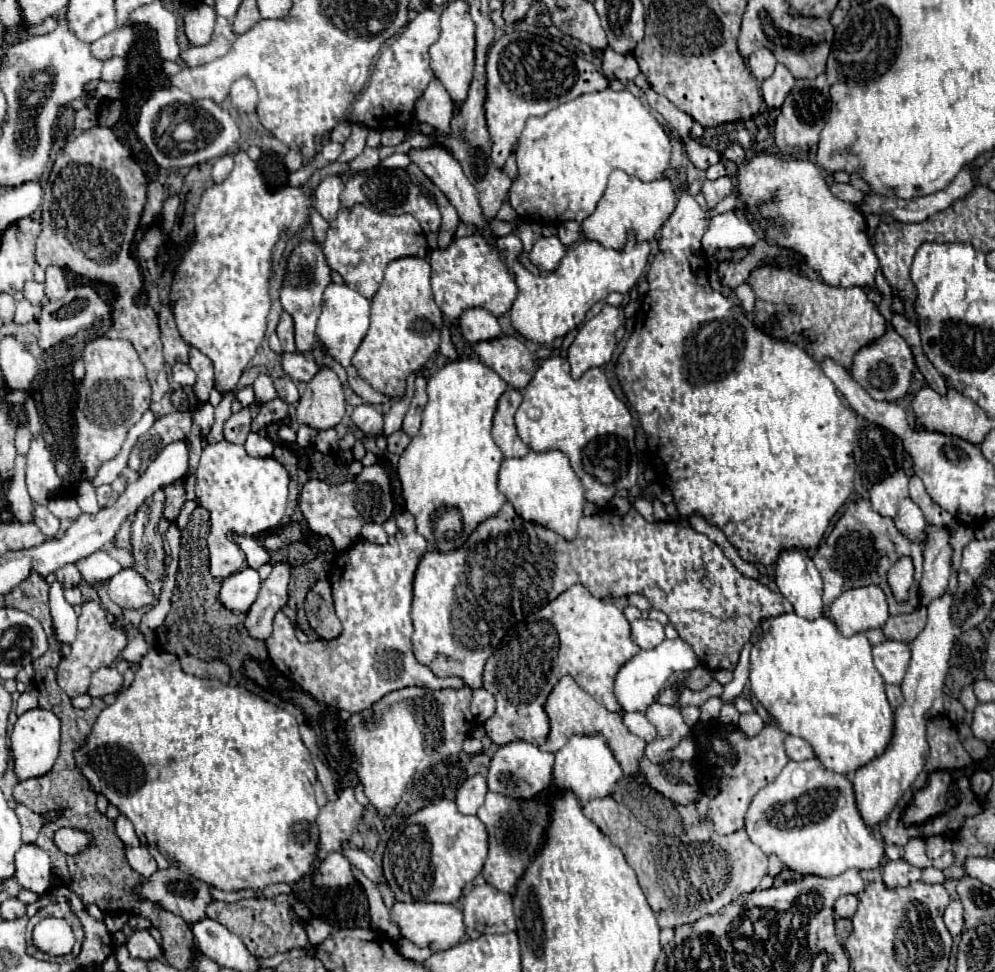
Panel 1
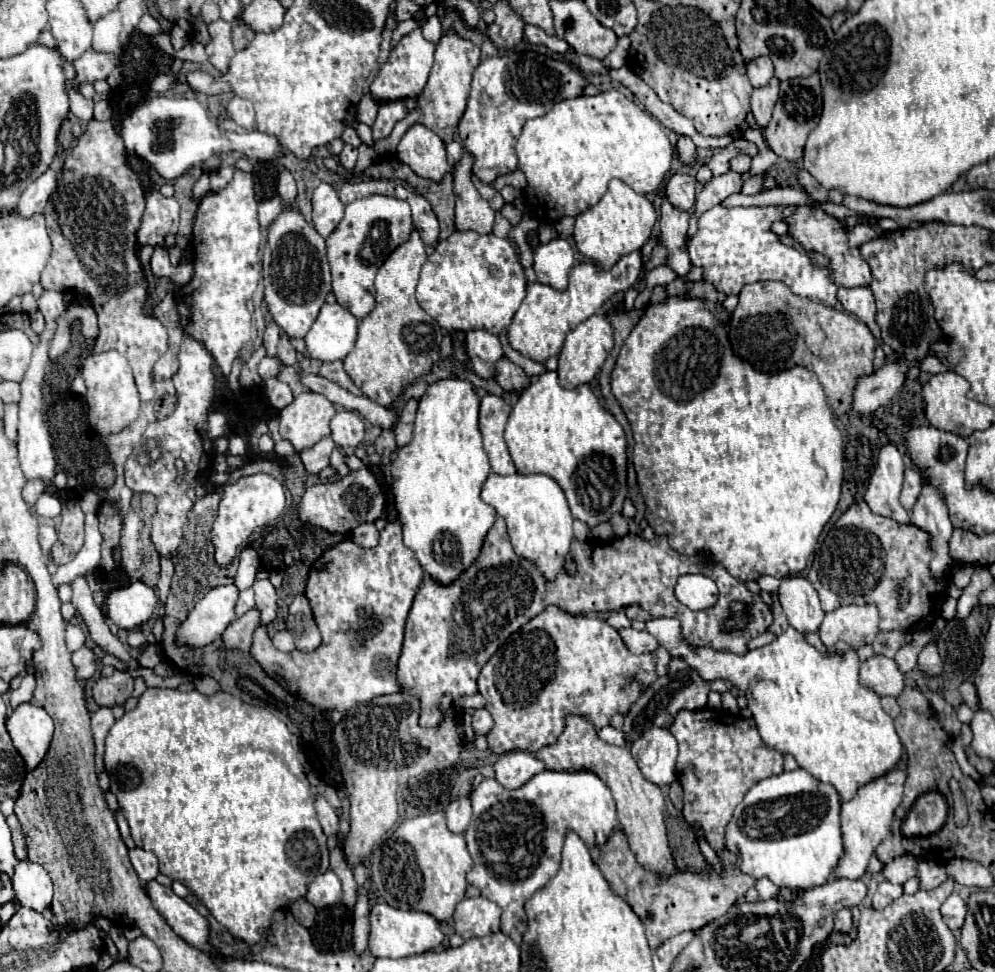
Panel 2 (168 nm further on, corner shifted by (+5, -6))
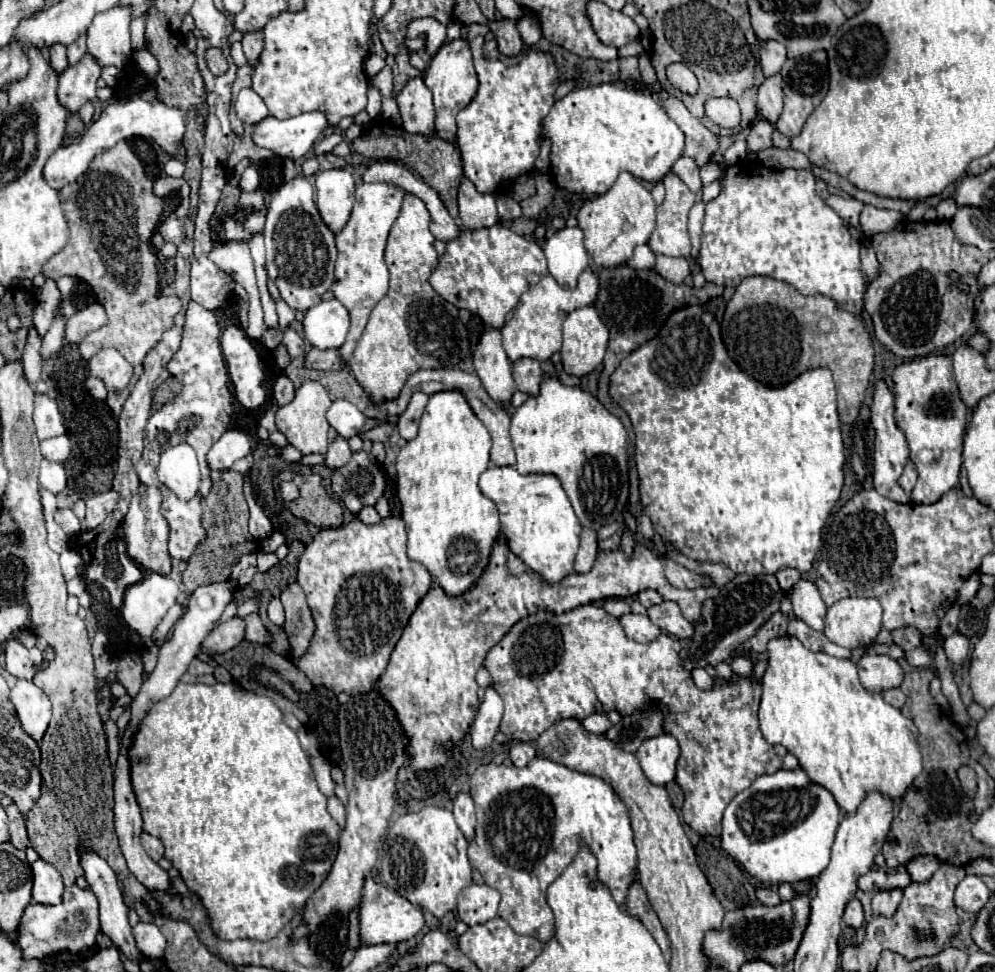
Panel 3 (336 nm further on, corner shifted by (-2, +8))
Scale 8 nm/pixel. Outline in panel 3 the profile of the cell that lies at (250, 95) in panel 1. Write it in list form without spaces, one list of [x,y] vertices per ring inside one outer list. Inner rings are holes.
[[[243,88],[239,92],[237,102],[235,102],[235,110],[237,110],[239,120],[247,122],[247,124],[257,124],[259,120],[263,120],[269,114],[261,96],[255,94],[251,88]]]

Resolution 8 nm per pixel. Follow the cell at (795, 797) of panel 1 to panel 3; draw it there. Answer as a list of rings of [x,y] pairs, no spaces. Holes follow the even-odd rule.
[[[797,766],[795,770],[781,768],[775,774],[759,776],[747,790],[739,792],[729,802],[723,814],[721,848],[765,886],[775,886],[779,882],[793,884],[799,880],[817,878],[827,868],[839,820],[841,808],[827,788],[811,782],[811,778],[801,766]]]

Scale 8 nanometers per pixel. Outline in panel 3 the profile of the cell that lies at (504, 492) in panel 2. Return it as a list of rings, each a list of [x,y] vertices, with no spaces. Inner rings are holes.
[[[489,466],[479,478],[481,492],[491,498],[499,508],[501,534],[507,538],[509,548],[531,568],[537,570],[547,582],[559,582],[573,572],[573,558],[579,548],[581,524],[573,512],[569,496],[565,494],[561,482],[553,474],[519,474],[515,466]]]

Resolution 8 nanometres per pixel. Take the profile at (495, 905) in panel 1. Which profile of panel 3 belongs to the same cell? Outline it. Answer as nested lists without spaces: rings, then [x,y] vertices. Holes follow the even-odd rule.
[[[471,884],[459,894],[459,920],[469,926],[483,924],[497,916],[499,892],[487,884]]]

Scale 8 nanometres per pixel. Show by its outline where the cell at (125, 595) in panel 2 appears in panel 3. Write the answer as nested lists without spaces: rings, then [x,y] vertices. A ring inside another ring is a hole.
[[[145,572],[141,582],[125,590],[121,614],[129,628],[147,640],[167,610],[177,602],[177,596],[179,586],[173,578],[157,572]]]

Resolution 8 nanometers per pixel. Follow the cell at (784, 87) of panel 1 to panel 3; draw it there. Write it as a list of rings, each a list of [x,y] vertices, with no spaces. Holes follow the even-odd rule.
[[[775,74],[771,78],[765,78],[765,82],[759,86],[757,96],[757,108],[759,114],[769,120],[771,124],[777,122],[781,110],[783,110],[783,90],[781,90],[781,74]]]

